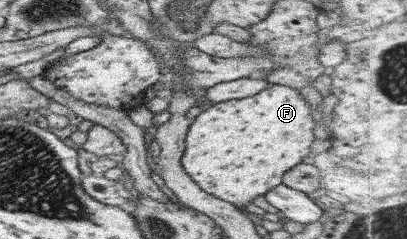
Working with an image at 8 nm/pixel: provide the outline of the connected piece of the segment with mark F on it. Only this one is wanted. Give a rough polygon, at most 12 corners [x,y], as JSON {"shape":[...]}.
{"shape":[[272,84],[203,106],[180,163],[246,207],[311,155],[309,103]]}

